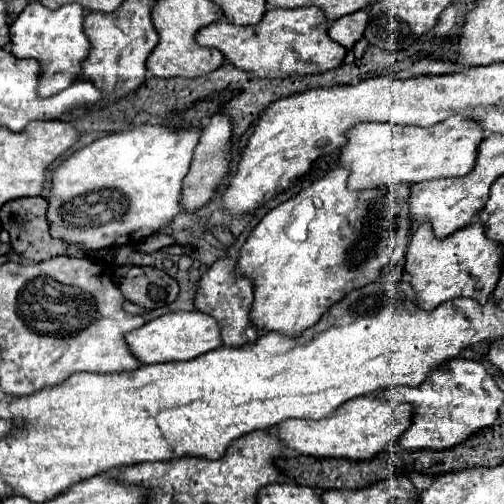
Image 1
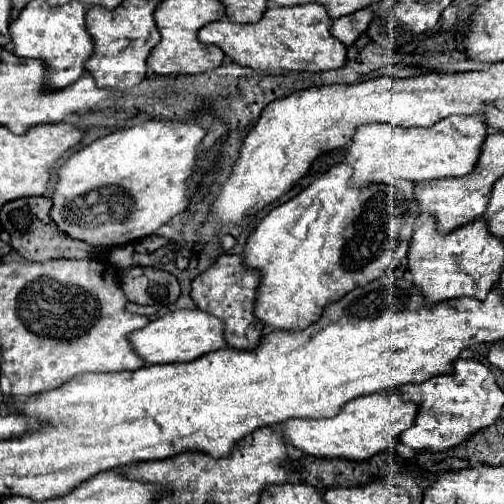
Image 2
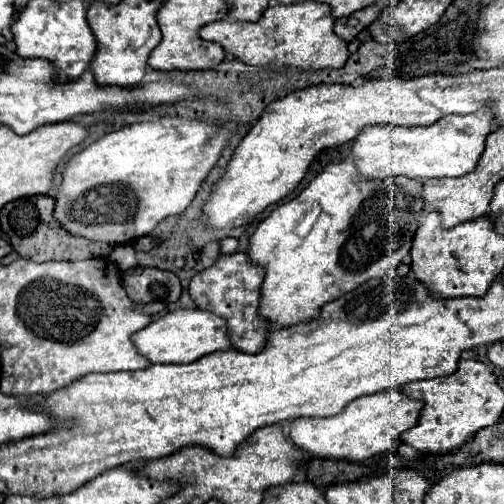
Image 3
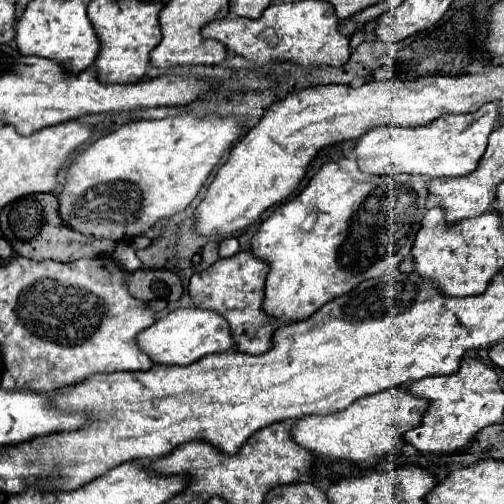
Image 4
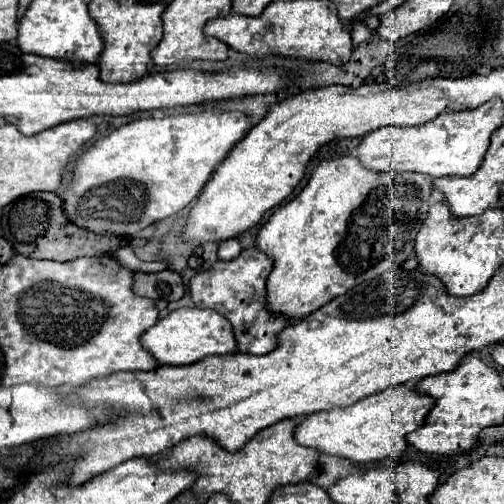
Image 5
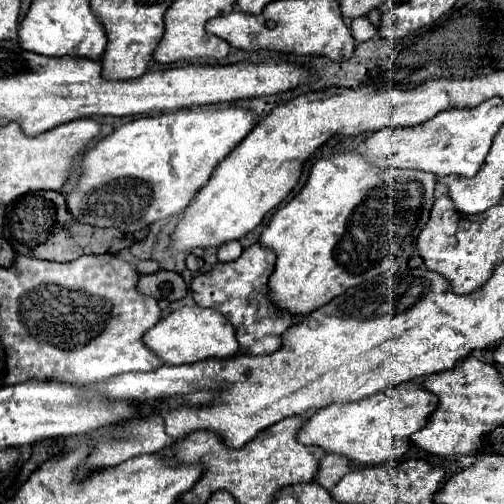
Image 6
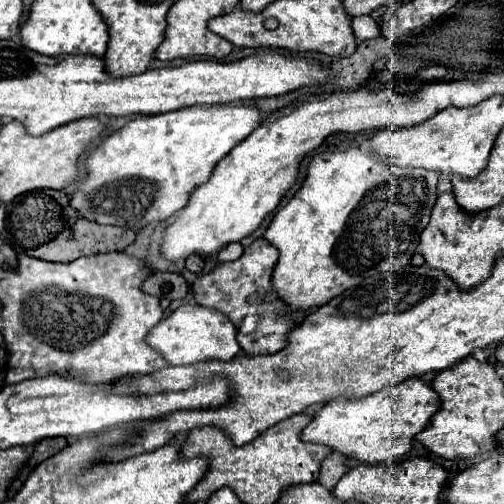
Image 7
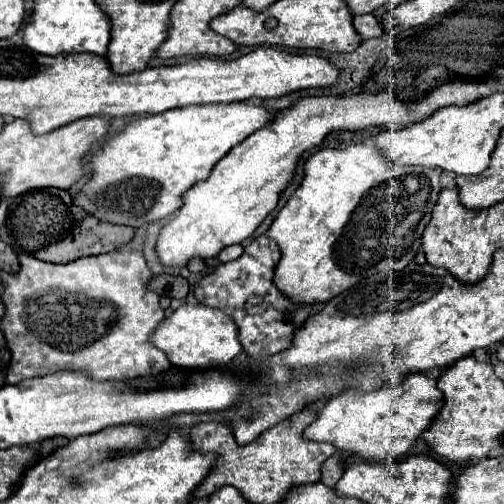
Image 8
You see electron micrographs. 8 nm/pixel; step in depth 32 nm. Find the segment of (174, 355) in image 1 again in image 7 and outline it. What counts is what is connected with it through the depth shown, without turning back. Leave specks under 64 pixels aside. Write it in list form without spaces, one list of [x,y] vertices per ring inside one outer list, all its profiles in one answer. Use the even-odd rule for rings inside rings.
[[[184,304],[174,310],[168,318],[156,324],[156,328],[152,328],[148,334],[148,344],[156,348],[172,366],[192,366],[210,360],[228,362],[242,352],[236,340],[236,326],[228,320],[228,316],[200,304]]]

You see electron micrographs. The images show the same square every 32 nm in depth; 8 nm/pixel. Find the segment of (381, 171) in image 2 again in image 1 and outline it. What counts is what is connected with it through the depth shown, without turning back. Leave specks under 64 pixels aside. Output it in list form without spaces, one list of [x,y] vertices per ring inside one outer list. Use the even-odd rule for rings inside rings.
[[[460,114],[428,128],[396,126],[388,122],[364,122],[356,124],[352,134],[348,136],[348,144],[342,148],[340,164],[350,168],[352,172],[348,178],[348,188],[352,190],[466,176],[476,164],[478,146],[482,140],[482,124]]]

